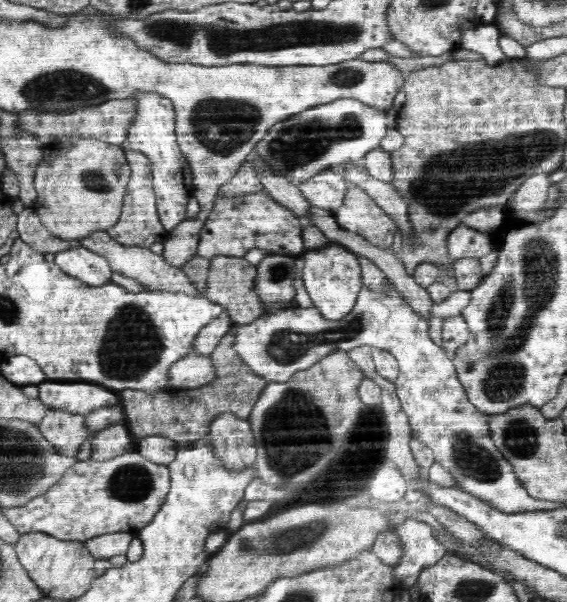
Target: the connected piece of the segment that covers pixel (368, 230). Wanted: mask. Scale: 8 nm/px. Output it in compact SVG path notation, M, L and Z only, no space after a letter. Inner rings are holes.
M362 188L348 189L343 205L333 214L342 229L364 237L372 245L388 249L392 244L396 222Z

